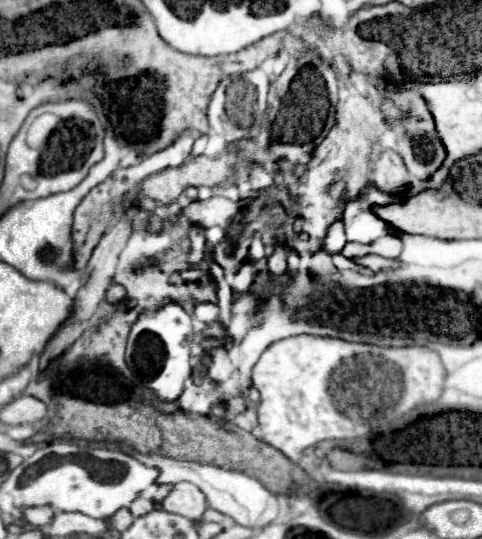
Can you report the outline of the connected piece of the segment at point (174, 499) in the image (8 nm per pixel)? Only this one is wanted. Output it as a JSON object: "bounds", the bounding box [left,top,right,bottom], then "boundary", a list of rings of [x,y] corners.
{"bounds":[162,482,206,522],"boundary":[[[180,482],[172,488],[172,492],[164,498],[162,508],[166,512],[174,512],[180,516],[186,516],[188,520],[196,522],[200,520],[200,516],[206,510],[206,498],[200,492],[200,488],[196,488],[190,482]]]}

